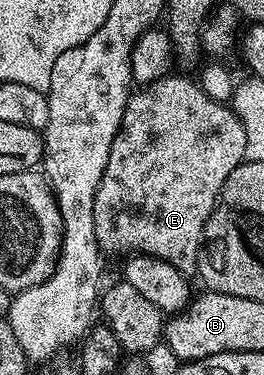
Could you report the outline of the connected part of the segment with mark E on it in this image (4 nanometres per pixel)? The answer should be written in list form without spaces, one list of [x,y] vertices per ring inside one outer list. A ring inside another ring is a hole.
[[[174,76],[161,77],[158,81],[135,88],[131,92],[124,111],[124,119],[116,131],[116,139],[112,139],[112,151],[108,151],[108,163],[104,167],[104,175],[96,187],[94,222],[96,223],[98,247],[103,254],[122,253],[121,255],[133,255],[148,253],[151,257],[159,257],[168,263],[172,263],[172,267],[176,267],[181,273],[194,275],[198,271],[198,253],[202,250],[204,230],[212,211],[218,205],[218,197],[222,193],[224,183],[228,179],[228,175],[232,175],[232,171],[236,171],[236,167],[247,160],[246,136],[244,135],[244,123],[240,123],[240,119],[235,115],[229,104],[209,97],[202,90],[201,84],[197,80],[189,81],[186,77]]]

